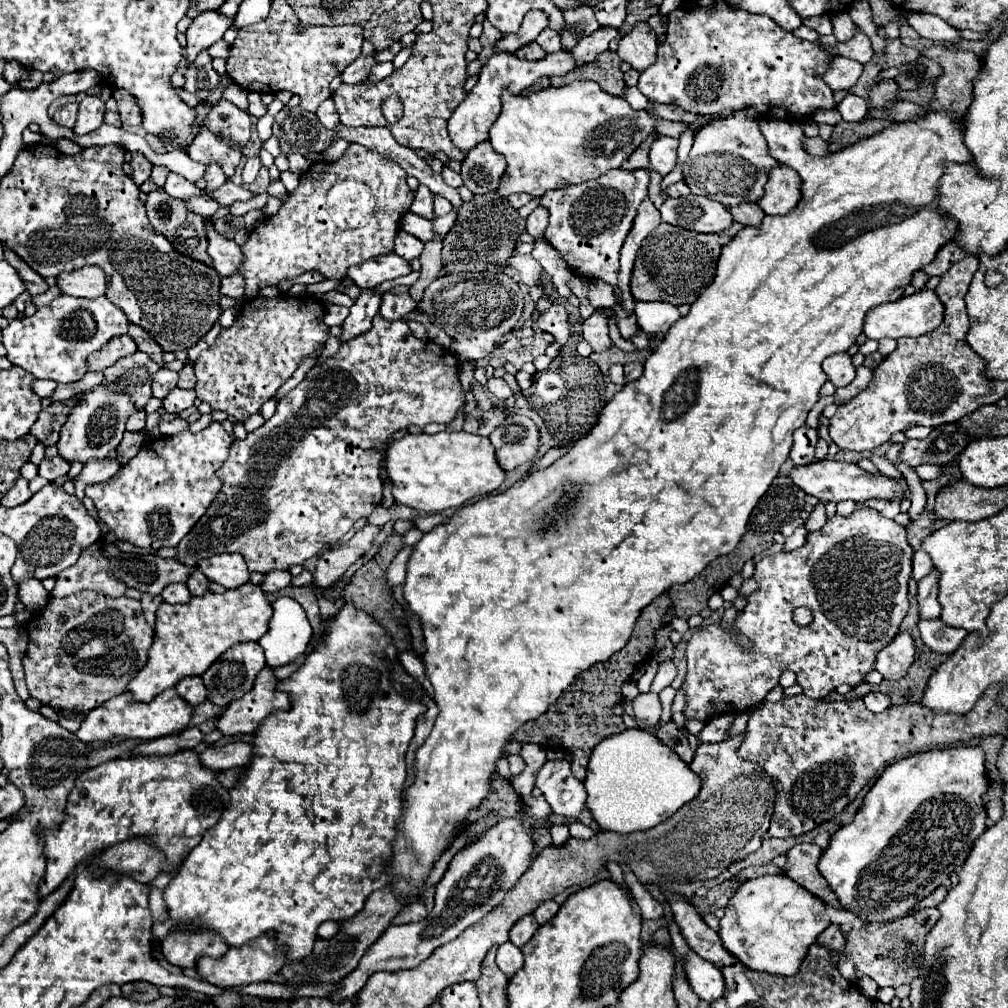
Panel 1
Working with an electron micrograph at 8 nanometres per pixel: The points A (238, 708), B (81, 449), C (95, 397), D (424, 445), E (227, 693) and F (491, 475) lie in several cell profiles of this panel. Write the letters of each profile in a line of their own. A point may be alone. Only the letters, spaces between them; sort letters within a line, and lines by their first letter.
A
B C
D F
E

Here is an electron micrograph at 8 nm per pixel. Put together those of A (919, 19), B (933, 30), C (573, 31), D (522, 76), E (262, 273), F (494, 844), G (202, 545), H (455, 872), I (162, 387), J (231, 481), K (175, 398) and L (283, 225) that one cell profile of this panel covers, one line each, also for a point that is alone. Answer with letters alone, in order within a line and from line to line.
A B
C
D
E L
F H
G J
I
K

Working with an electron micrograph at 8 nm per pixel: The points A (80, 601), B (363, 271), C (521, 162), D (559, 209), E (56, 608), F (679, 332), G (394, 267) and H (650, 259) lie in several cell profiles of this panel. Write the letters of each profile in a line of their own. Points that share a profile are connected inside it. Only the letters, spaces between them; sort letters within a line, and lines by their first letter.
A E
B G
C
D
F
H

